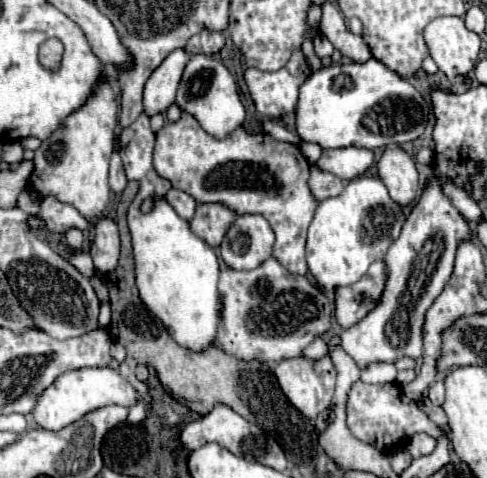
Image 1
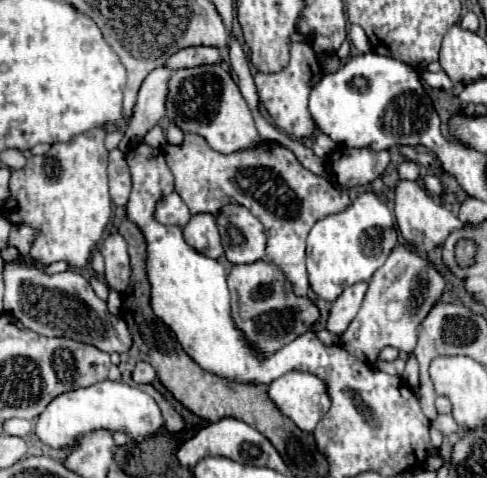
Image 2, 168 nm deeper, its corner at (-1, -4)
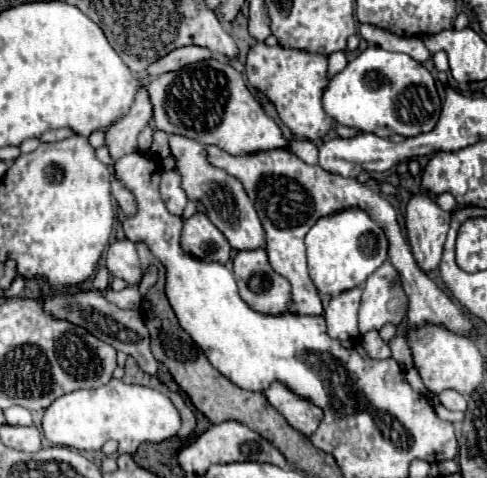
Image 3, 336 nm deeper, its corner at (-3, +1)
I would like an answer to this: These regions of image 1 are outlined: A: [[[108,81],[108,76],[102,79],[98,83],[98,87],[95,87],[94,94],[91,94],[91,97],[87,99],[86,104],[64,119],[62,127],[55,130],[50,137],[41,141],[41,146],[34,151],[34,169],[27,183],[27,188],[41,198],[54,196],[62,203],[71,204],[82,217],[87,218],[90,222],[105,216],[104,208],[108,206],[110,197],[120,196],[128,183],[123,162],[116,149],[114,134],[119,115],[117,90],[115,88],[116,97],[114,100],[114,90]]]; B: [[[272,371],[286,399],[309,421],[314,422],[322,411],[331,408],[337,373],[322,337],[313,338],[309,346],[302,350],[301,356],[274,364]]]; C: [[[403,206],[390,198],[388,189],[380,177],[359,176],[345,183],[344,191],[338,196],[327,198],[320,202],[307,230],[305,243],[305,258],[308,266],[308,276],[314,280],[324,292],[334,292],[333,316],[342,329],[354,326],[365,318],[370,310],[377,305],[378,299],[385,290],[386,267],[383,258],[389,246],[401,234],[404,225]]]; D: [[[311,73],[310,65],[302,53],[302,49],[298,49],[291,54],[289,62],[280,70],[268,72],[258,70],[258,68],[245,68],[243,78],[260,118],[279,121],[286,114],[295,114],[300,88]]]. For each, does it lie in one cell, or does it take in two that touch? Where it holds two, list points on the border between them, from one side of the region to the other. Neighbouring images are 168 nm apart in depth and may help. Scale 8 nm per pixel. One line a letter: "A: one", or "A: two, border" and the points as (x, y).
A: two, border (115, 148), (108, 160), (108, 186), (112, 195)
B: two, border (328, 355), (317, 360), (300, 356)
C: two, border (382, 260), (374, 261), (353, 283), (340, 286), (333, 291)
D: one

